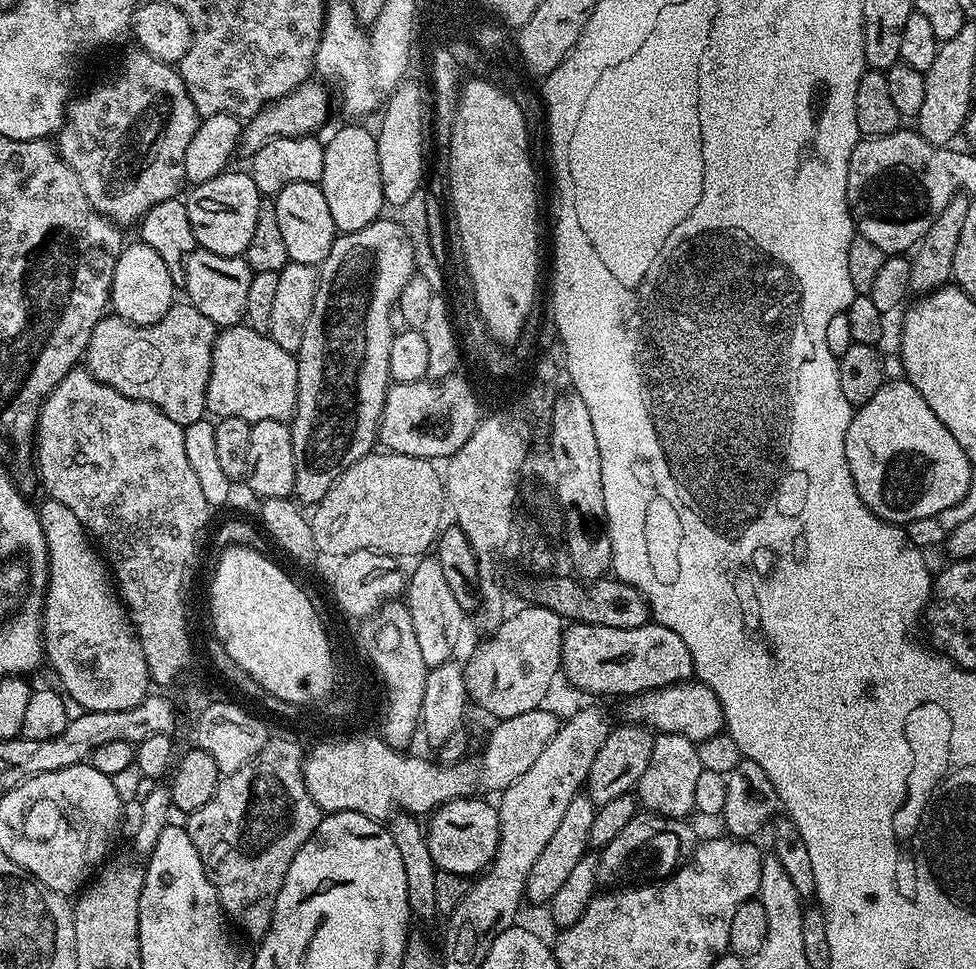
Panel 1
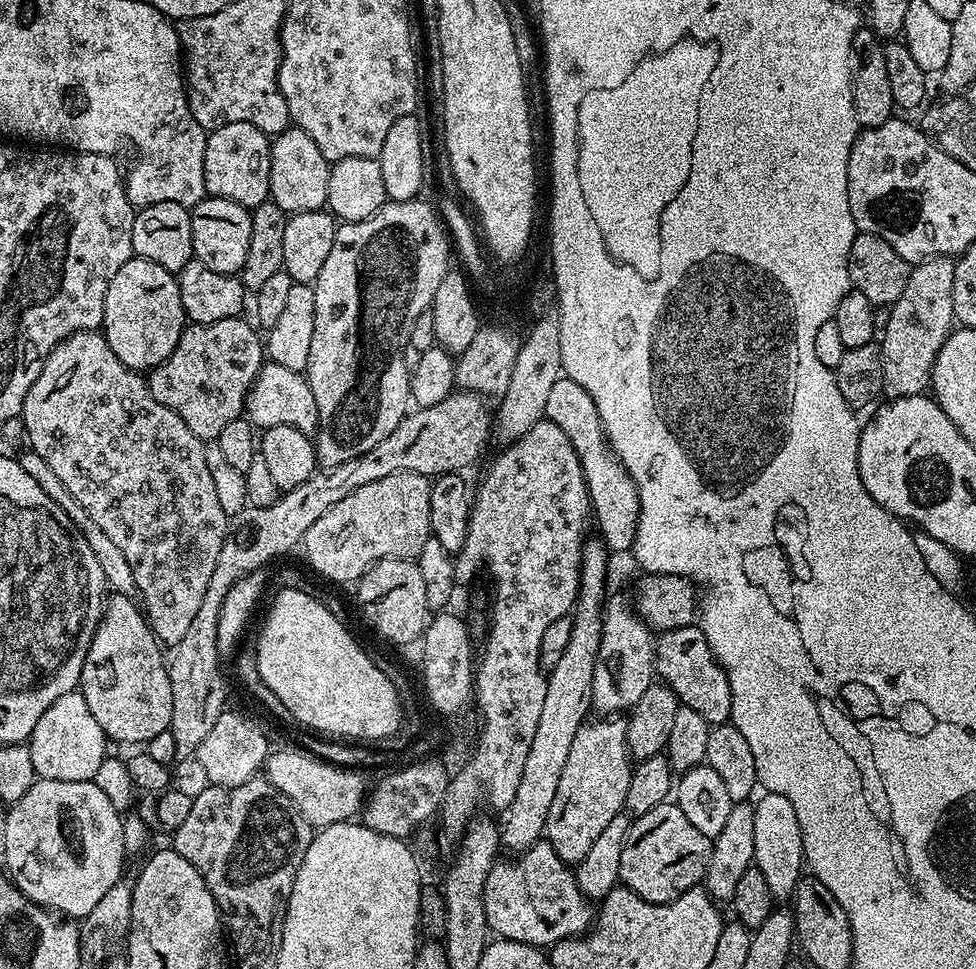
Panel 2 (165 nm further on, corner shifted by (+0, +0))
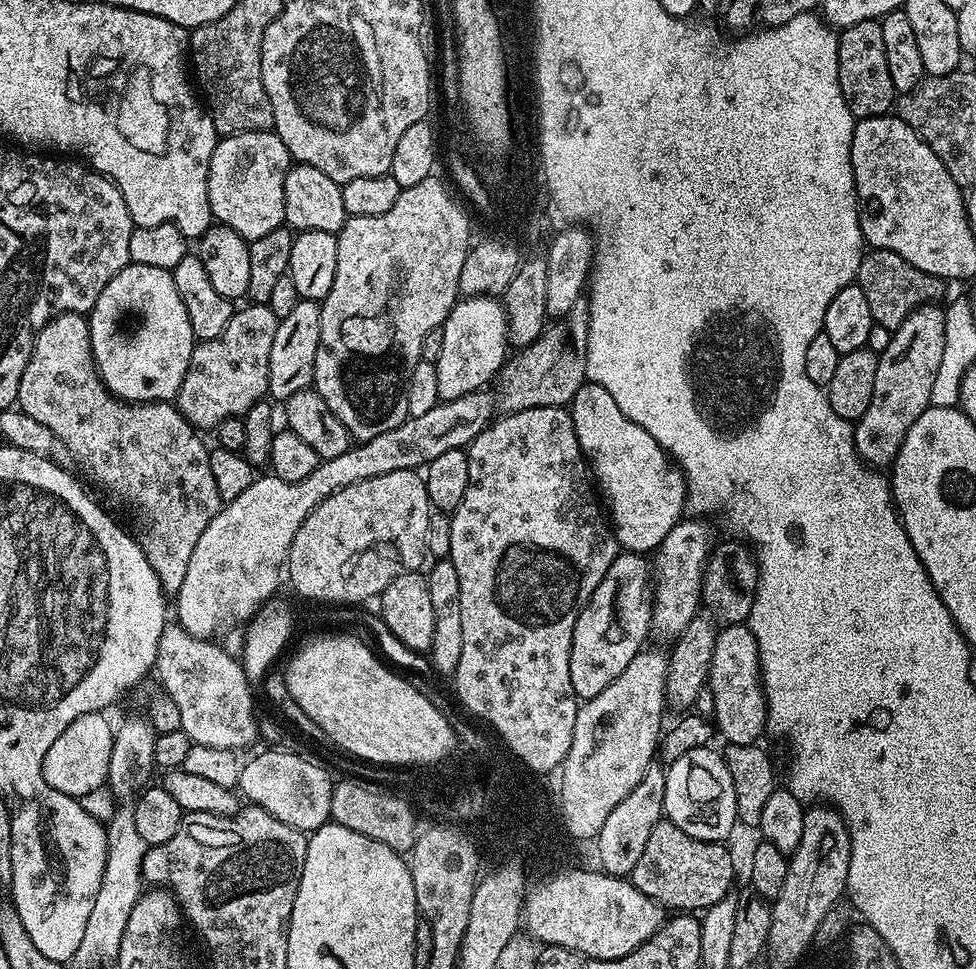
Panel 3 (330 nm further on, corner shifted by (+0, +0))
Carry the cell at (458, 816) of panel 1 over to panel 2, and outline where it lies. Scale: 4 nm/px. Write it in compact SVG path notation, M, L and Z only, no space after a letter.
M547 839L537 840L519 858L508 859L512 860L501 859L493 864L484 887L486 922L499 939L551 946L559 940L571 940L592 927L593 905L578 890L575 871L554 854Z

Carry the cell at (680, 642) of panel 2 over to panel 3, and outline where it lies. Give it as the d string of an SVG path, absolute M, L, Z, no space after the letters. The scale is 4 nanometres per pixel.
M747 623L729 624L717 631L706 687L714 696L715 731L721 732L728 744L757 743L766 732L768 703L760 679L760 647Z

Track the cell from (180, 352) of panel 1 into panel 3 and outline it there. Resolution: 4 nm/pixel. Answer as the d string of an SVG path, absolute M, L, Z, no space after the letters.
M249 303L248 308L233 311L230 322L226 326L226 330L222 330L222 334L218 338L213 340L201 340L197 343L196 349L192 351L192 357L190 358L190 366L186 370L186 378L182 378L182 386L180 387L180 393L177 394L175 403L178 405L180 413L183 414L188 421L191 422L193 428L197 430L216 429L222 421L231 416L243 417L244 413L250 410L250 406L254 406L258 401L265 399L268 396L268 375L270 374L270 346L274 343L274 330L278 330L280 325L279 320L276 319L274 310L270 310L267 304L254 304Z

